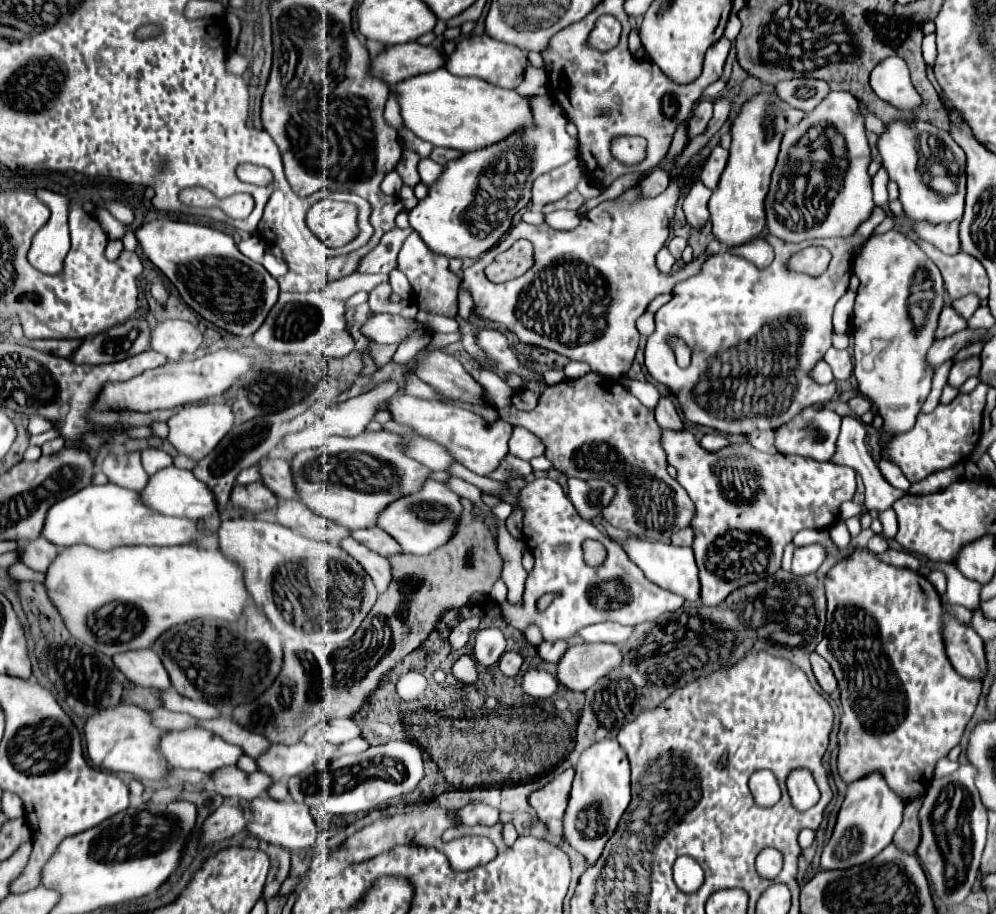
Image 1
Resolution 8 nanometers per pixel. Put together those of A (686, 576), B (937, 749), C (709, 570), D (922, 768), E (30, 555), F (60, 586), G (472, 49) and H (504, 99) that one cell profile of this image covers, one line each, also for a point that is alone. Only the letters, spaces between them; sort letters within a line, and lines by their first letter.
A
B D
C
E
F
G
H

